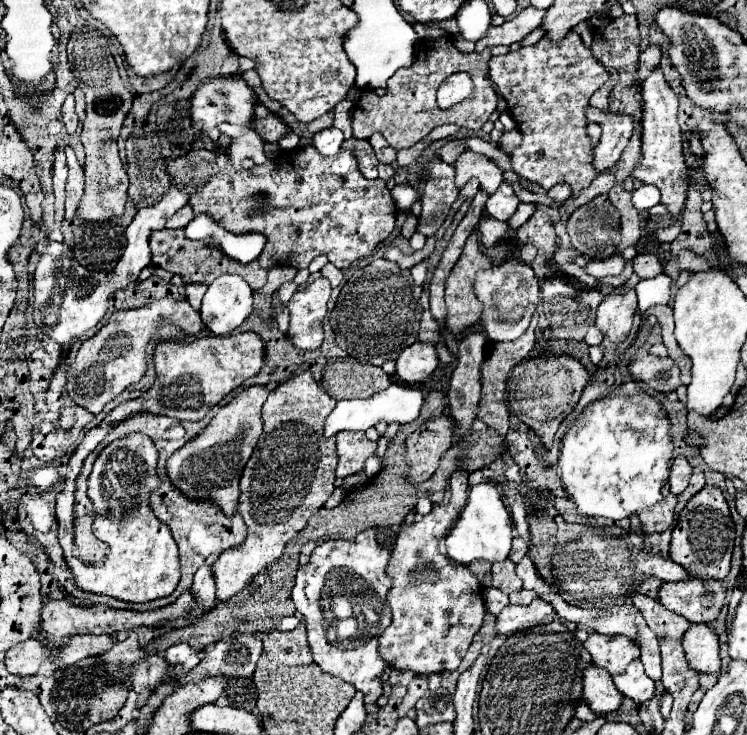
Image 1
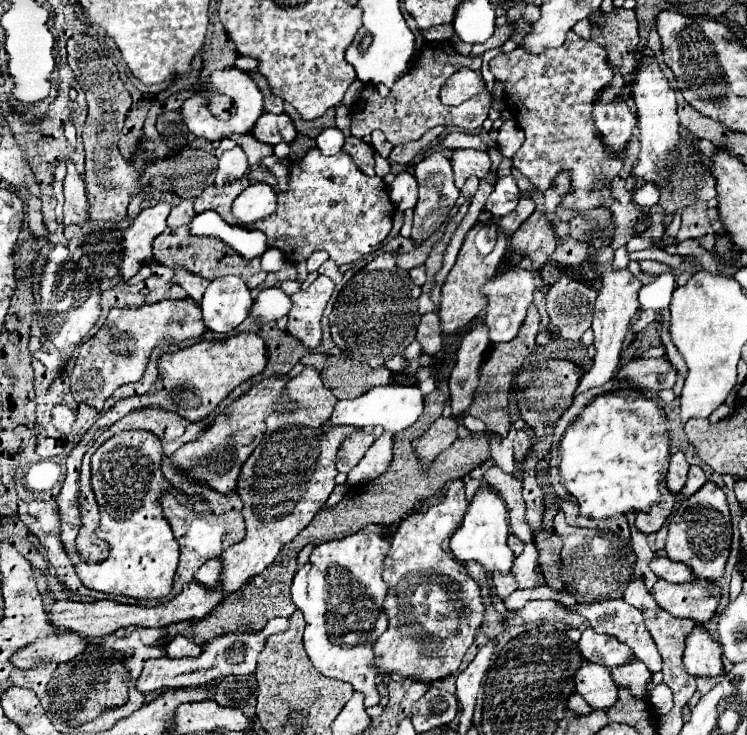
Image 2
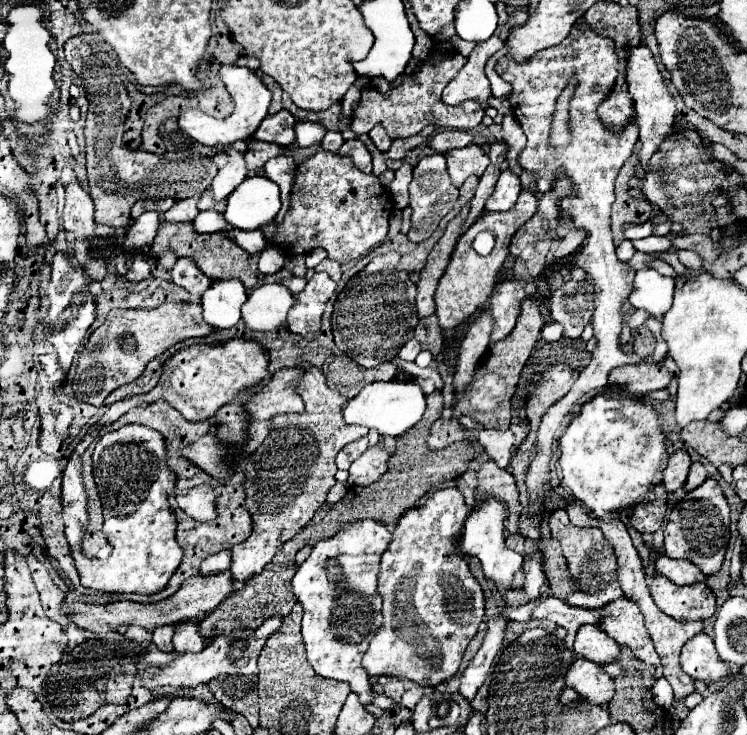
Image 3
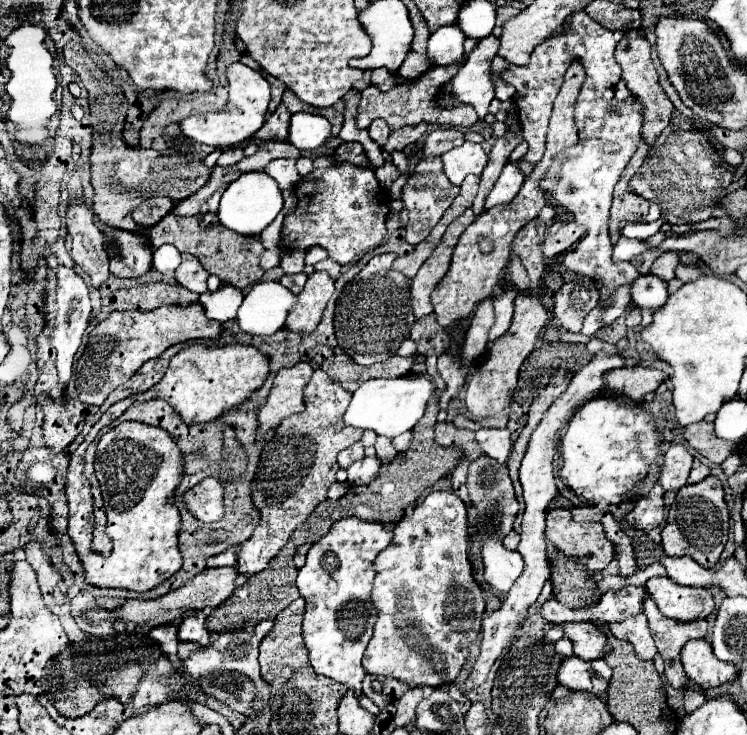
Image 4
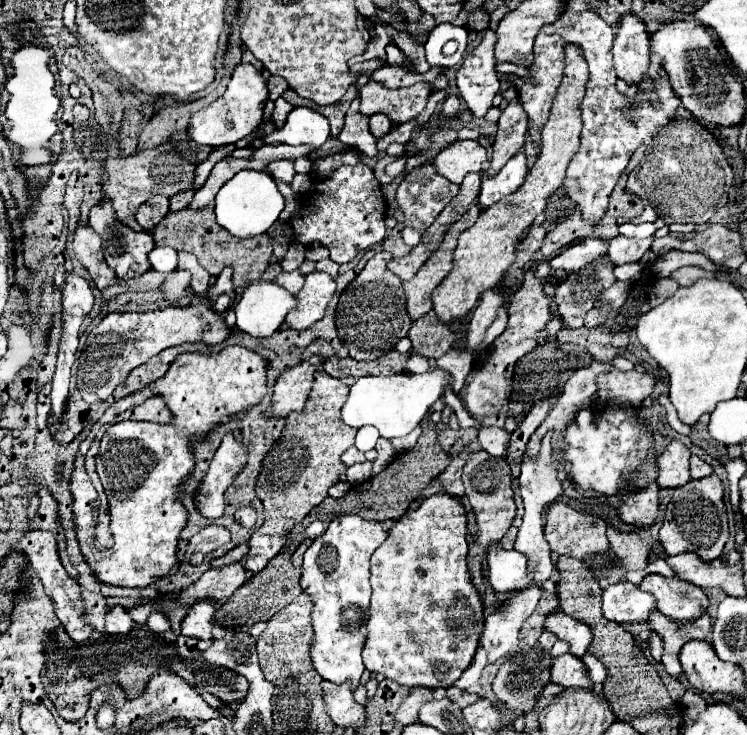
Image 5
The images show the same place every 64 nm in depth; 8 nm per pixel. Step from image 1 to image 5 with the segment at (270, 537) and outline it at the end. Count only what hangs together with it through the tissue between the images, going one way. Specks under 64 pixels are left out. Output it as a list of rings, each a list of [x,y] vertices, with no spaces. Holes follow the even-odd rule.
[[[318,370],[314,374],[314,388],[310,392],[308,406],[286,418],[286,428],[274,448],[266,454],[258,476],[256,492],[264,504],[266,518],[248,540],[250,552],[240,560],[246,570],[260,572],[268,560],[282,550],[292,526],[302,522],[302,518],[328,496],[328,488],[340,482],[340,476],[346,474],[348,466],[342,462],[342,454],[354,444],[354,436],[358,432],[356,428],[346,426],[340,418],[340,408],[346,396],[348,386],[328,376],[324,370]]]

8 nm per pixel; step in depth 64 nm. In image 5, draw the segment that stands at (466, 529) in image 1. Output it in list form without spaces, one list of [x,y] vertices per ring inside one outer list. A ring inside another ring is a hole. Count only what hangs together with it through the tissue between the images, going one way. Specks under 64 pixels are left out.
[[[502,548],[488,550],[488,580],[500,594],[520,592],[532,584],[534,572],[530,570],[528,556],[522,552],[508,552]]]

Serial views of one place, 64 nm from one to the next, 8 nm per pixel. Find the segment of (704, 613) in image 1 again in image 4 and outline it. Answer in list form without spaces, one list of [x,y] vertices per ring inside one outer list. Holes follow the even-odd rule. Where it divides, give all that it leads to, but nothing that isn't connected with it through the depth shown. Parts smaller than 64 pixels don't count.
[[[650,578],[644,588],[656,602],[658,610],[672,620],[688,622],[706,618],[714,610],[712,594],[706,588],[682,586],[668,578]]]

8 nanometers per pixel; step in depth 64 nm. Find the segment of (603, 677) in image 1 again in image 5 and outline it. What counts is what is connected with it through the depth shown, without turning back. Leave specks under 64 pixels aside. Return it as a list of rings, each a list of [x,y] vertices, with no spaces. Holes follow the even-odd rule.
[[[572,654],[558,656],[550,662],[550,680],[554,684],[560,684],[564,688],[592,688],[592,682],[588,678],[588,670],[582,664],[580,658]]]

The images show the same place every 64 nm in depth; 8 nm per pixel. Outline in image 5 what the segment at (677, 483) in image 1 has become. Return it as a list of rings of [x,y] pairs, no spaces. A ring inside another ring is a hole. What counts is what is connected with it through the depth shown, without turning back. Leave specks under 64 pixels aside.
[[[672,440],[658,458],[658,486],[660,488],[678,488],[690,480],[688,472],[690,450],[684,442]]]

